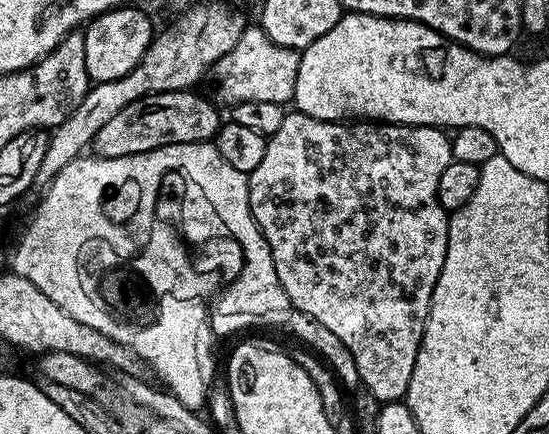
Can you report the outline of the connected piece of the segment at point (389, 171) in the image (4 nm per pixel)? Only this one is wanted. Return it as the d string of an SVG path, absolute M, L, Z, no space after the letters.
M287 112L281 120L281 128L277 128L277 132L267 139L261 164L253 168L247 180L251 217L269 244L269 252L277 268L277 280L281 288L285 288L285 296L289 296L294 309L305 312L305 316L317 320L317 324L325 324L325 328L329 328L329 332L333 332L333 336L337 336L337 340L349 348L357 364L362 389L379 404L397 402L407 397L413 364L417 360L417 352L423 342L423 330L427 326L427 314L431 310L431 297L445 264L449 214L439 202L437 184L441 180L441 172L445 172L453 159L451 138L443 134L446 133L437 126L400 126L378 120L355 120L350 124L343 120L322 122L313 116Z

